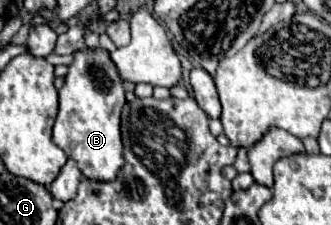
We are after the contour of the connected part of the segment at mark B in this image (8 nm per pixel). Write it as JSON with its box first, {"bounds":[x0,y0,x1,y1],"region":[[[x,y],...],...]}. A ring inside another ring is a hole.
{"bounds":[53,49,125,181],"region":[[[85,49],[75,53],[75,61],[69,65],[69,73],[65,77],[65,85],[59,91],[59,115],[53,127],[53,141],[77,161],[81,173],[93,181],[115,181],[117,173],[121,171],[123,159],[123,145],[121,145],[121,131],[119,131],[119,115],[125,105],[125,91],[123,81],[117,73],[117,67],[109,59],[109,53],[103,49]]]}

